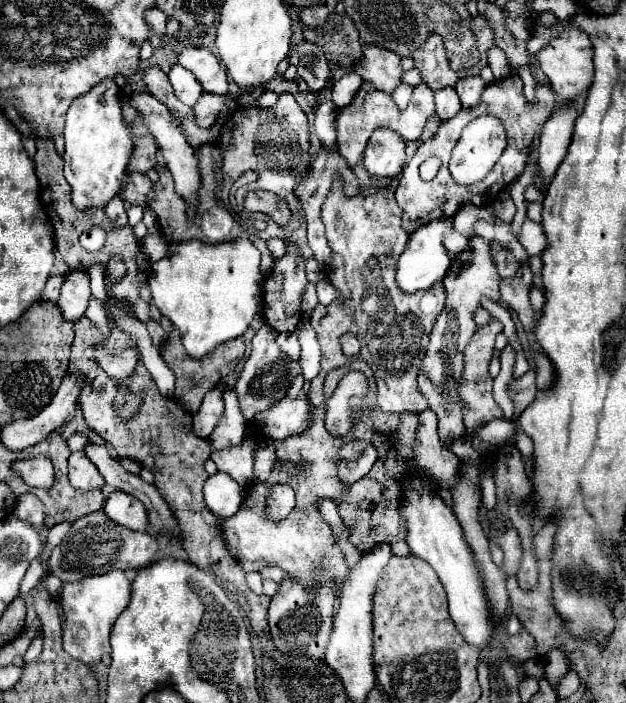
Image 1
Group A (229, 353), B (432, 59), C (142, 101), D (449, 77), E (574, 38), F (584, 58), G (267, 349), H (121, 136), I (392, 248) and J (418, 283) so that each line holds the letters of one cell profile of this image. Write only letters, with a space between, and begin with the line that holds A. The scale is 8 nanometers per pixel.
A
B D
C
E F
G
H
I
J

